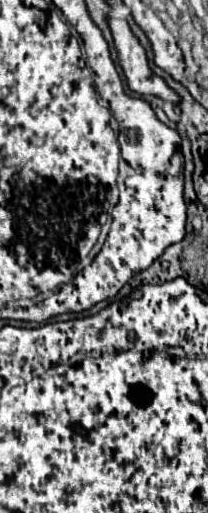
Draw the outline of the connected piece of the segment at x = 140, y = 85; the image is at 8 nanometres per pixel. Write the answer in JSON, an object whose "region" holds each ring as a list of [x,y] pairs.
{"region":[[[109,18],[109,26],[115,38],[115,46],[119,52],[119,62],[127,78],[127,86],[143,96],[159,96],[171,104],[181,104],[181,96],[167,86],[167,82],[153,74],[149,68],[145,48],[139,44],[139,40],[129,30],[129,24],[125,20]]]}

